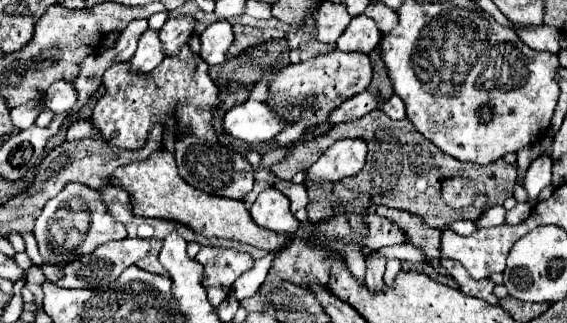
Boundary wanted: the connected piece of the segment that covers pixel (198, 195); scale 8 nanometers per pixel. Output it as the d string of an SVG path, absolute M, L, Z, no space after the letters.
M157 150L157 154L149 156L145 162L131 162L129 166L121 166L117 174L113 174L113 186L125 190L133 200L135 216L151 216L151 218L169 218L183 224L189 224L193 230L205 236L223 236L233 238L243 244L253 244L265 250L285 248L289 236L265 230L249 218L249 210L243 200L219 198L205 194L193 186L189 186L177 172L175 156L169 150Z

